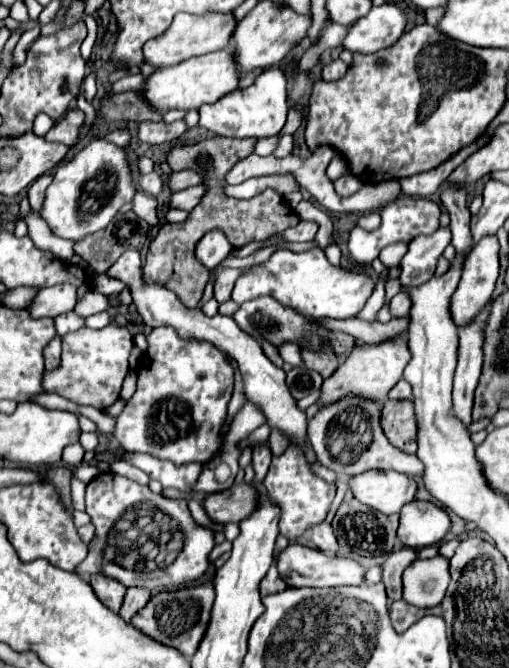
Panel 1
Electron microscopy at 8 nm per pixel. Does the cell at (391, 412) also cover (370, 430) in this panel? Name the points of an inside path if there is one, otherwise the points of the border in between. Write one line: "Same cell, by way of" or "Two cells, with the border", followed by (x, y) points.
Two cells, with the border (381, 404), (380, 425), (388, 441), (394, 447), (406, 453), (416, 454)

